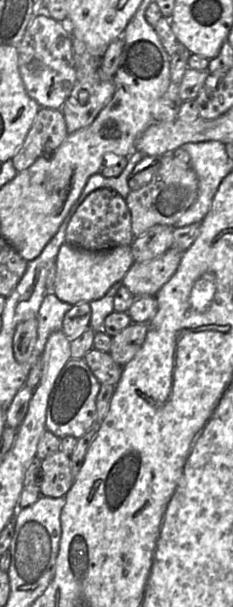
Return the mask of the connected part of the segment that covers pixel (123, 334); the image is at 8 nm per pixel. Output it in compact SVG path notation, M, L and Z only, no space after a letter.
M132 323L112 337L110 354L113 360L124 367L144 345L149 331L149 323Z

